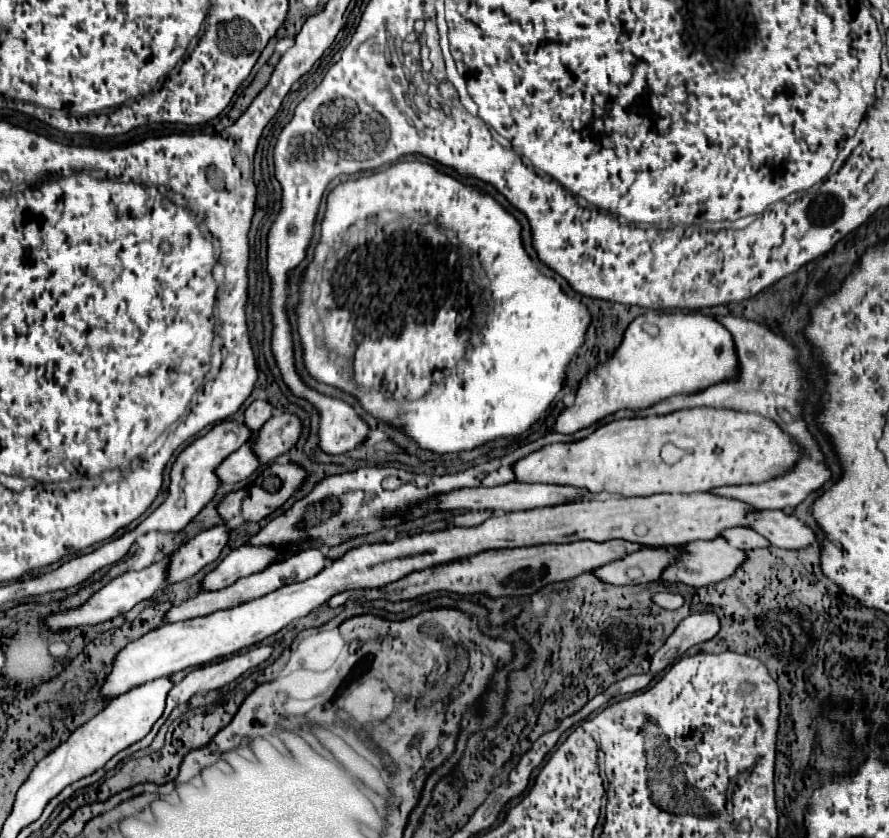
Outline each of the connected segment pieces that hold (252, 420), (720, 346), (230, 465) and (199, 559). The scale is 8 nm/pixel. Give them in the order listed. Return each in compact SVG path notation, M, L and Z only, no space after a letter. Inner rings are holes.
M252 401L244 411L244 425L250 431L256 431L258 427L262 427L262 423L266 423L266 419L270 419L270 415L272 405L268 401Z
M647 310L628 325L628 329L624 333L624 341L620 343L616 353L608 361L604 361L596 369L592 369L580 381L574 407L564 409L560 413L554 429L558 433L576 433L578 429L590 427L596 421L600 421L602 417L612 415L620 409L638 411L638 409L652 407L658 401L670 399L674 395L700 393L716 383L738 379L738 373L740 371L738 371L738 355L734 349L734 341L722 323L718 323L712 317L704 317L700 313L690 313L690 311L668 311L666 313Z
M250 445L240 447L238 451L234 451L232 455L228 455L216 469L216 477L220 479L220 483L238 483L248 479L256 469L260 467L260 463L256 459L252 459L252 451Z
M218 525L194 535L188 543L170 553L166 567L166 583L178 583L196 575L208 563L214 563L228 541L228 529Z

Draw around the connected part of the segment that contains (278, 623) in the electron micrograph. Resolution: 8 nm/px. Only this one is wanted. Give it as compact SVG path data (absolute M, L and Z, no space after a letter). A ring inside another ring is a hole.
M656 493L648 497L610 497L610 499L584 499L578 503L560 503L552 507L536 507L526 511L512 511L502 517L492 517L476 527L446 527L432 533L402 535L392 543L360 545L350 549L342 559L330 563L318 575L284 585L272 593L266 593L258 599L242 603L232 609L216 611L206 617L194 617L182 623L172 623L148 631L140 639L128 643L122 651L116 653L112 661L112 671L106 675L100 697L112 701L126 691L148 683L158 677L168 677L176 671L206 665L218 657L234 655L244 647L260 643L262 639L278 633L300 617L306 617L310 611L318 609L330 597L348 591L348 589L368 589L384 587L392 581L410 575L412 571L422 571L440 563L454 559L464 559L486 549L502 547L530 547L542 543L574 543L578 539L592 541L610 541L626 539L652 547L676 547L696 539L714 539L728 527L746 525L750 505L718 497L712 493Z

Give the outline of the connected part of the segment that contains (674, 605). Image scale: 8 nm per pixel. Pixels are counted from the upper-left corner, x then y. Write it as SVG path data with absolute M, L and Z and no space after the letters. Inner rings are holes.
M654 593L652 601L662 609L680 609L684 605L682 595L676 595L676 593Z

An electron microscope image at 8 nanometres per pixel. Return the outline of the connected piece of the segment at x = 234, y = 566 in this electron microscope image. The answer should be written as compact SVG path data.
M238 547L230 551L206 577L200 581L200 591L218 591L230 587L240 577L258 573L274 561L278 551L274 547Z

